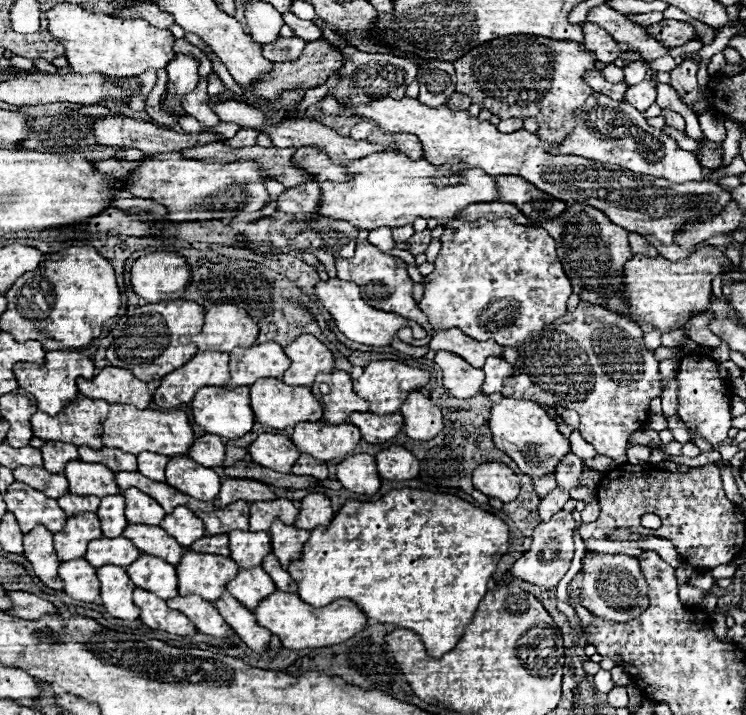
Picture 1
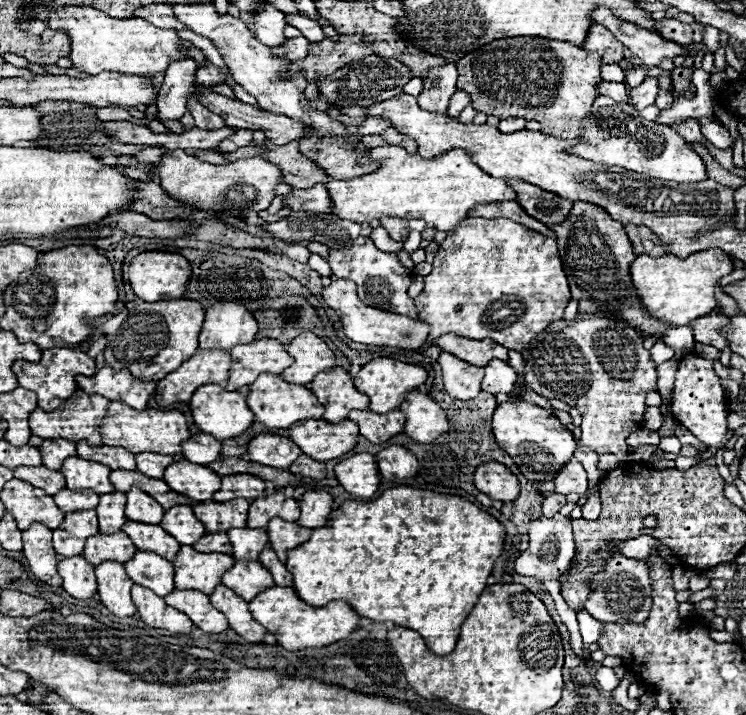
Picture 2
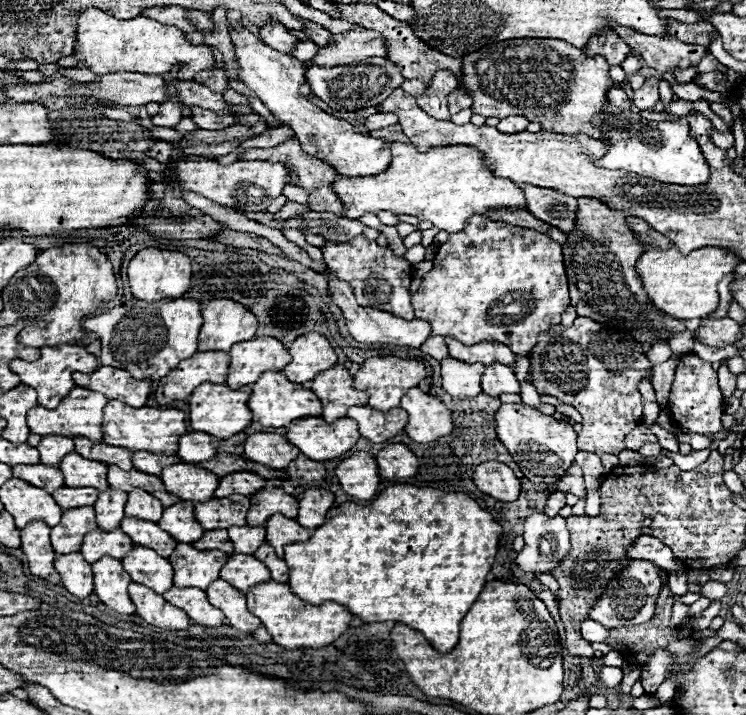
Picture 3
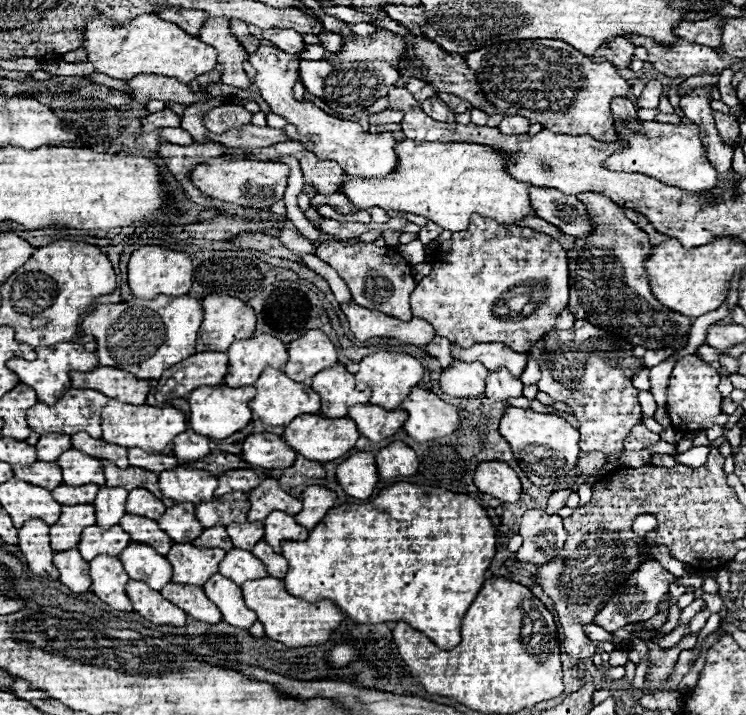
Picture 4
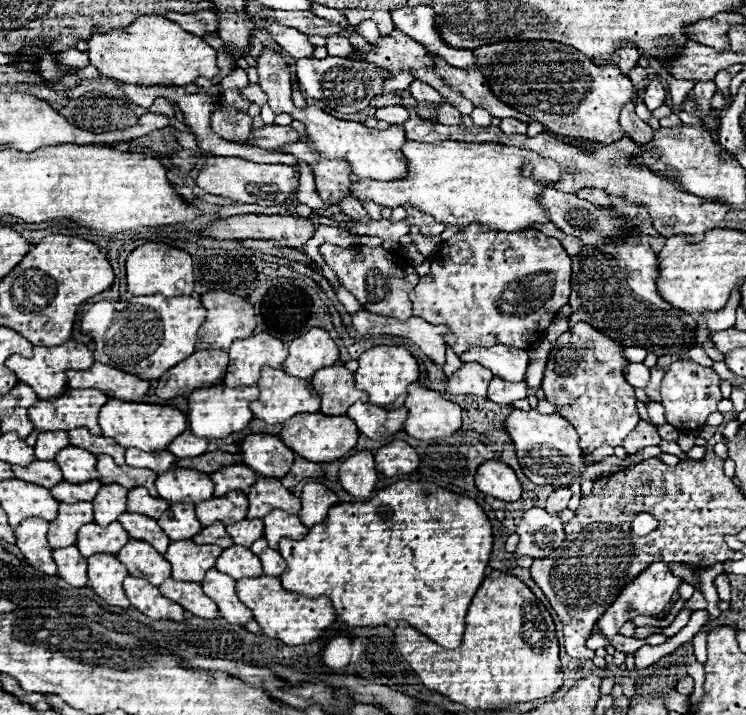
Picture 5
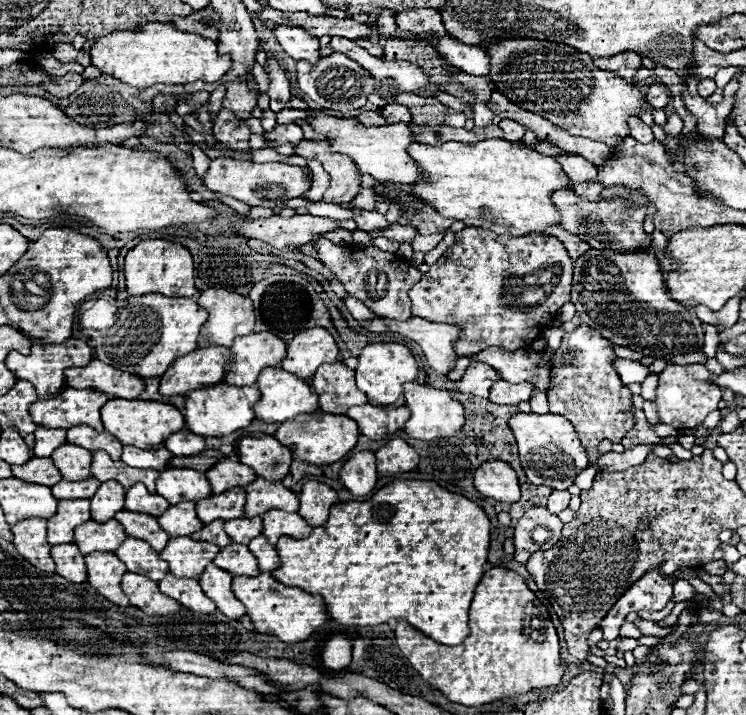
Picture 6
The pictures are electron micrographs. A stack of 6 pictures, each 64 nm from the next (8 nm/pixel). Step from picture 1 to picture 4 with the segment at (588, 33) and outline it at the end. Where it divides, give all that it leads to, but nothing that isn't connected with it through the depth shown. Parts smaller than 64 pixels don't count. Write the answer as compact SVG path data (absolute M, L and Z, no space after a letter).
M614 38L608 46L600 46L600 50L596 50L594 58L608 58L616 68L628 68L630 58L634 56L634 44L628 42L626 38Z

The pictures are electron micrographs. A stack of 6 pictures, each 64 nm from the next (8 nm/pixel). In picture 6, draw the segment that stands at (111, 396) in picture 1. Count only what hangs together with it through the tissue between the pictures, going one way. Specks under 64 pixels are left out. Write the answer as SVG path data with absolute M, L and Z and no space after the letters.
M92 360L84 368L66 368L64 374L66 374L66 386L92 388L112 398L136 400L146 390L146 382L142 378L116 370L100 360Z

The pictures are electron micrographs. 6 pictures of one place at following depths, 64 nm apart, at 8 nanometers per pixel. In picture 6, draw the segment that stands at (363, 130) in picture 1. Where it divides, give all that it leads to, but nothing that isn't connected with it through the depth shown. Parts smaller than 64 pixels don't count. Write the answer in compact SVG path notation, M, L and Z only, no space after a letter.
M388 104L388 106L380 108L380 110L378 110L378 114L380 114L382 118L386 118L386 122L388 122L388 124L396 124L396 122L410 122L410 120L412 120L412 114L410 114L410 112L408 112L408 108L406 108L406 106L402 106L402 104Z

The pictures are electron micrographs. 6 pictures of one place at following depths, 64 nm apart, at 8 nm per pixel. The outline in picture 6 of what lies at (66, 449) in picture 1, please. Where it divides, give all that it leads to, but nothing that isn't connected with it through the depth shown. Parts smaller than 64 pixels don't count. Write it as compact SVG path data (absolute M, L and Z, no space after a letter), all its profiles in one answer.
M38 428L34 432L34 436L36 436L36 446L34 446L36 458L50 458L54 454L54 450L64 444L66 430L44 430L44 428Z

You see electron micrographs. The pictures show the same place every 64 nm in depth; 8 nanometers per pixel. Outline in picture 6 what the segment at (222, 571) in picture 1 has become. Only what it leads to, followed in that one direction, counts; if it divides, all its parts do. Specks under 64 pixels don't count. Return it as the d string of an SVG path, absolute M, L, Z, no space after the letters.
M180 536L170 538L168 546L160 552L160 558L170 564L170 574L174 574L176 578L198 580L218 552L220 548L208 542L196 542L188 536Z

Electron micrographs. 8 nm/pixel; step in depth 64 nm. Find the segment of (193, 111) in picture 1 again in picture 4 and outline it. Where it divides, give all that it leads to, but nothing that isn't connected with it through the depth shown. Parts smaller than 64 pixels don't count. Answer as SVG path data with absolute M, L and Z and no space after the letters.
M222 104L204 114L204 126L210 132L222 134L230 128L242 128L242 126L250 124L250 118L252 118L252 114L246 108L236 106L236 104Z

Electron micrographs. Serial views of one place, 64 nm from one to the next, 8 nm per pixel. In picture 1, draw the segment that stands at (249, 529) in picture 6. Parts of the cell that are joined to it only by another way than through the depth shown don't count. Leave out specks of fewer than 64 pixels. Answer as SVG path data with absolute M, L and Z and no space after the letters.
M232 530L230 538L230 558L244 570L252 566L262 566L262 560L272 552L270 536L266 532L246 532Z

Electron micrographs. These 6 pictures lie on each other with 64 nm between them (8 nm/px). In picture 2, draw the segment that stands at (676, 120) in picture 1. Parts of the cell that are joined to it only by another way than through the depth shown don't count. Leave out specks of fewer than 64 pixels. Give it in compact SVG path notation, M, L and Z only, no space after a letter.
M686 120L684 124L673 123L672 128L675 129L686 142L698 142L706 146L706 138L700 132L700 122L698 120Z

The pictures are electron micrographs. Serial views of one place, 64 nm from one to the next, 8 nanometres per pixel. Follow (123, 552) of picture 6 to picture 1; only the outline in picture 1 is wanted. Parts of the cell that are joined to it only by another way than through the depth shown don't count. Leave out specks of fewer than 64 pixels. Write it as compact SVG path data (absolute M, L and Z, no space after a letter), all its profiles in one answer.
M140 554L140 558L126 568L126 572L136 588L154 592L164 600L178 596L176 568L170 566L168 562L162 562L160 558Z

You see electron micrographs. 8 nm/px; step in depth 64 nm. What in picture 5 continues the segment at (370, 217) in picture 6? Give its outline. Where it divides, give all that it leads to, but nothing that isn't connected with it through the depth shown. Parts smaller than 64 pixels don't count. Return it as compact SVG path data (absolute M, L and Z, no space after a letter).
M354 196L340 200L338 206L340 206L340 210L342 210L344 214L352 216L356 222L364 222L364 224L366 224L366 222L372 222L372 218L366 214L366 210L362 208L362 204L360 204Z

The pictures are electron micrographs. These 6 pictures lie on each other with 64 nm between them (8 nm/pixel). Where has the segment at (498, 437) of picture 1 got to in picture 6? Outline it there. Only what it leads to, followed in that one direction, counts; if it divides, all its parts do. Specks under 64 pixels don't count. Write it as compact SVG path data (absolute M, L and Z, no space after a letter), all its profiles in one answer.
M518 412L508 420L510 430L516 436L520 462L528 476L528 482L536 486L550 486L550 488L568 488L574 484L576 476L588 468L586 448L580 444L574 426L564 420L560 414L526 414Z

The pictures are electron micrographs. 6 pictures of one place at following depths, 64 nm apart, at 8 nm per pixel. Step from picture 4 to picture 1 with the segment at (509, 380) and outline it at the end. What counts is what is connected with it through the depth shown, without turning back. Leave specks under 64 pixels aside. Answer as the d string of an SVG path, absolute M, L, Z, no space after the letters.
M486 358L486 364L482 368L486 372L486 380L482 384L482 392L484 394L494 394L494 392L502 392L502 382L504 378L512 376L512 366L504 360L504 358Z

